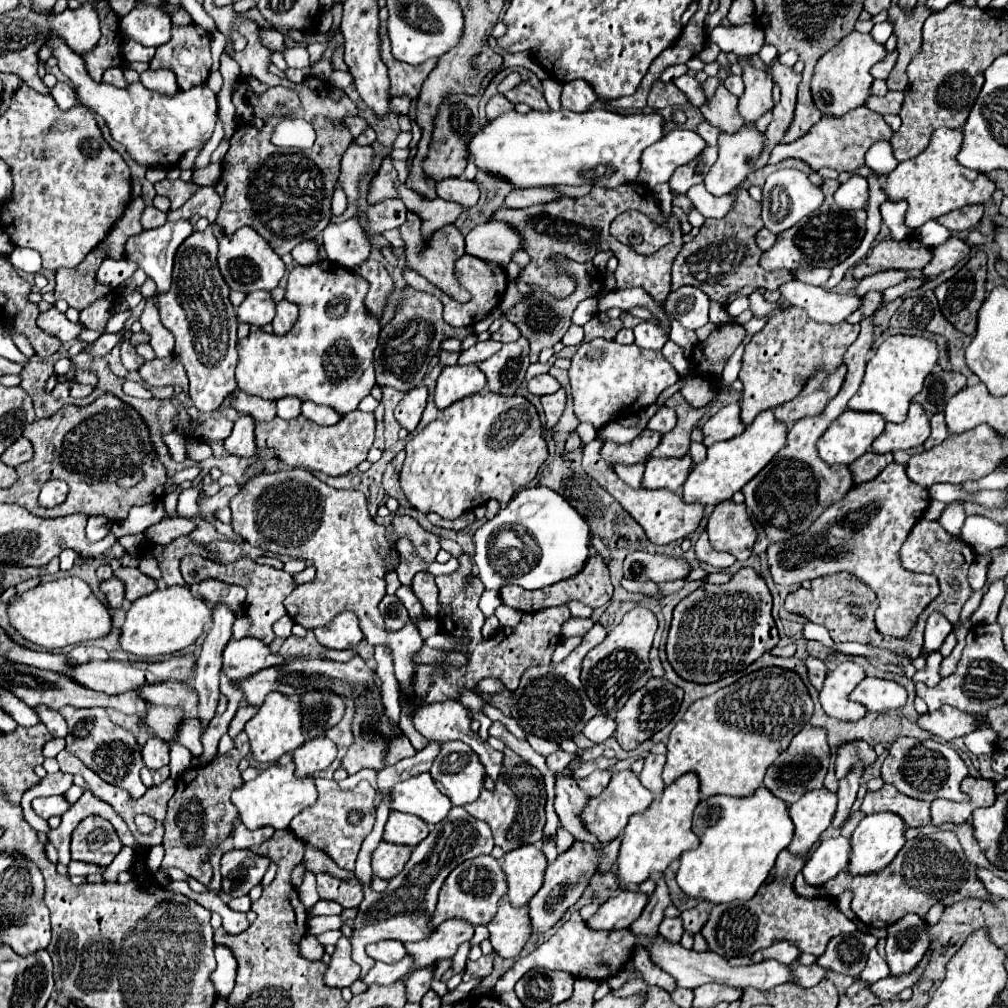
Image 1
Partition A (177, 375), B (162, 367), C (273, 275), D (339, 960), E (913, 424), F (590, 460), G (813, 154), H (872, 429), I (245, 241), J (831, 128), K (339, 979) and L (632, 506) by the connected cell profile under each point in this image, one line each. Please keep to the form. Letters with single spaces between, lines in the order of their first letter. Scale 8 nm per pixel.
A B
C I
D K
E
F L
G J
H

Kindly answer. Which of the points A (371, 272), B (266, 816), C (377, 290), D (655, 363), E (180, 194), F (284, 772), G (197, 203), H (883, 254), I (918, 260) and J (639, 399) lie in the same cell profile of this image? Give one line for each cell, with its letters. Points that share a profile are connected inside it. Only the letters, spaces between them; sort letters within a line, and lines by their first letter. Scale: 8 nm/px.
A C
B F
D J
E
G
H I

